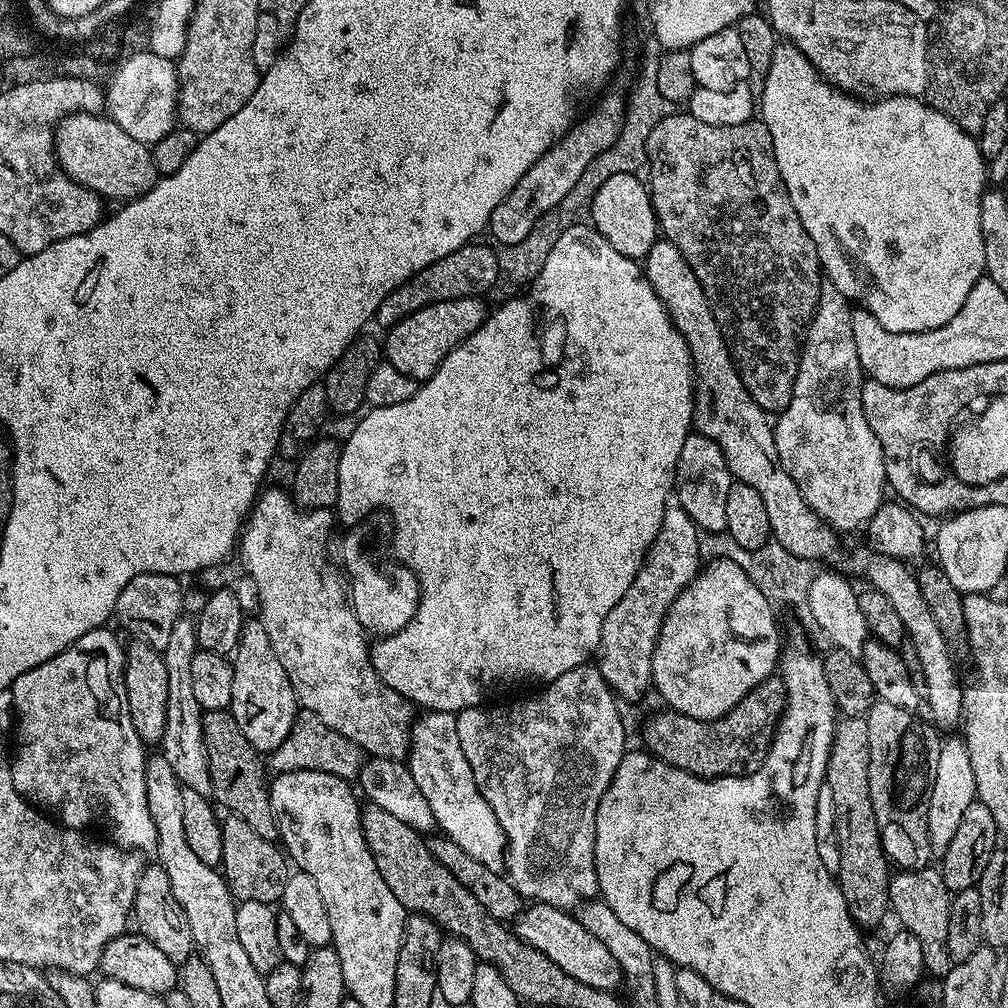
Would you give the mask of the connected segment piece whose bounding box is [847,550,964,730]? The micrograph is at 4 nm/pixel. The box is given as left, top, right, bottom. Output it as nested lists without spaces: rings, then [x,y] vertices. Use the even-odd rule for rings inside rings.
[[[875,550],[867,551],[854,553],[848,560],[847,571],[853,577],[861,576],[865,585],[878,589],[886,594],[886,598],[890,598],[894,611],[902,618],[907,643],[914,646],[918,653],[918,662],[922,662],[922,675],[926,678],[926,690],[922,696],[926,701],[926,708],[928,704],[927,715],[934,721],[937,729],[959,729],[964,714],[964,688],[960,684],[959,674],[956,673],[956,664],[952,661],[955,660],[954,653],[948,648],[946,638],[942,638],[942,630],[938,630],[938,622],[934,622],[930,606],[926,606],[926,598],[922,598],[919,582],[903,561],[895,560],[892,556],[881,556]]]

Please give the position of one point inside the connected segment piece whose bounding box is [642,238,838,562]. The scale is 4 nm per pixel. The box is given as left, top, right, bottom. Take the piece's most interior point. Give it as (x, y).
(722, 410)

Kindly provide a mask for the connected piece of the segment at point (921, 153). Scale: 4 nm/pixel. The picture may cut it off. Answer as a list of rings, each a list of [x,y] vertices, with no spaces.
[[[787,42],[777,43],[773,62],[768,72],[763,74],[762,81],[764,93],[760,92],[758,96],[758,116],[766,130],[770,130],[780,177],[790,194],[790,202],[794,202],[794,210],[798,210],[798,218],[802,218],[806,234],[810,234],[818,250],[827,283],[837,288],[853,305],[874,314],[874,318],[878,318],[878,322],[882,322],[882,326],[894,334],[929,332],[938,326],[946,326],[946,322],[950,322],[950,318],[962,310],[966,294],[970,294],[970,290],[974,290],[974,286],[985,275],[981,211],[982,194],[986,190],[986,157],[980,153],[977,137],[971,132],[964,132],[948,115],[932,107],[931,103],[914,96],[894,96],[879,102],[865,102],[841,92],[833,88],[793,44]]]

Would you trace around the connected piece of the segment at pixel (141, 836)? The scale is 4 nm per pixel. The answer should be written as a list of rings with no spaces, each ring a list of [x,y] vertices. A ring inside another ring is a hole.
[[[105,626],[82,634],[82,638],[78,638],[78,642],[66,646],[66,650],[62,650],[57,656],[43,660],[38,666],[26,670],[26,674],[22,674],[13,682],[10,691],[12,693],[14,716],[18,721],[18,736],[20,732],[20,760],[13,759],[11,761],[12,781],[14,782],[14,790],[18,790],[18,794],[23,796],[29,804],[39,806],[44,810],[52,808],[53,813],[51,812],[51,815],[64,827],[84,830],[87,829],[87,824],[94,823],[101,816],[109,824],[108,832],[113,836],[109,837],[121,849],[135,850],[140,854],[145,854],[144,852],[152,854],[156,850],[156,827],[146,802],[146,774],[144,773],[146,745],[138,738],[138,734],[134,730],[134,722],[130,722],[130,710],[126,706],[126,686],[124,685],[125,645],[122,640],[120,644],[119,638],[110,629],[111,627]]]

